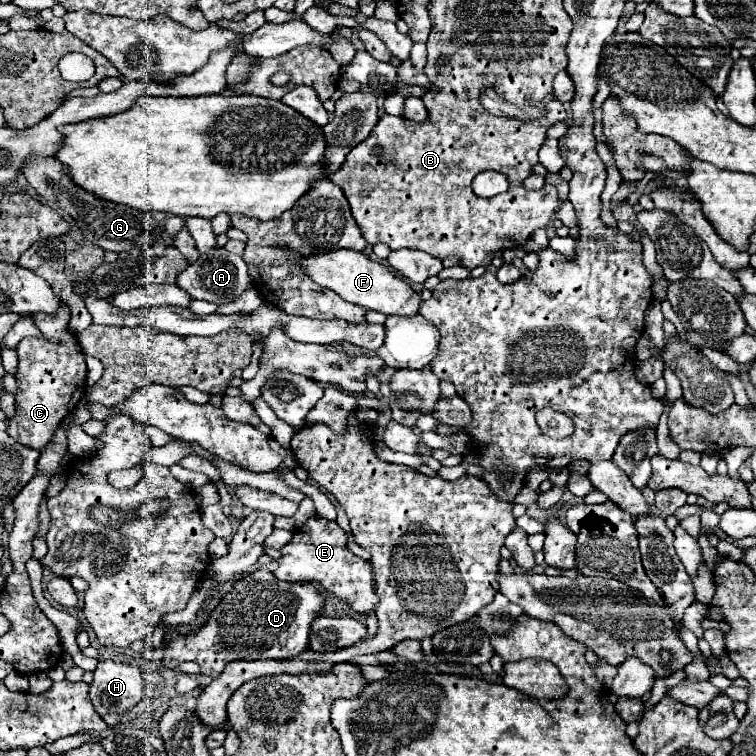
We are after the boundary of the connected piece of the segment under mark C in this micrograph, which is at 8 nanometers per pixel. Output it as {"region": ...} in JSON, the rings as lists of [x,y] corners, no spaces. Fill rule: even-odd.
{"region":[[[66,309],[58,311],[54,317],[46,315],[46,313],[36,313],[36,327],[42,331],[42,337],[26,337],[18,343],[16,353],[18,353],[18,373],[16,373],[16,415],[8,419],[8,435],[12,435],[12,439],[16,439],[18,443],[38,449],[42,451],[54,437],[58,425],[62,423],[62,419],[68,417],[68,413],[74,411],[74,407],[78,405],[80,397],[84,395],[84,387],[86,387],[86,361],[84,355],[80,351],[80,345],[76,341],[76,337],[68,331],[68,319],[70,313]]]}

